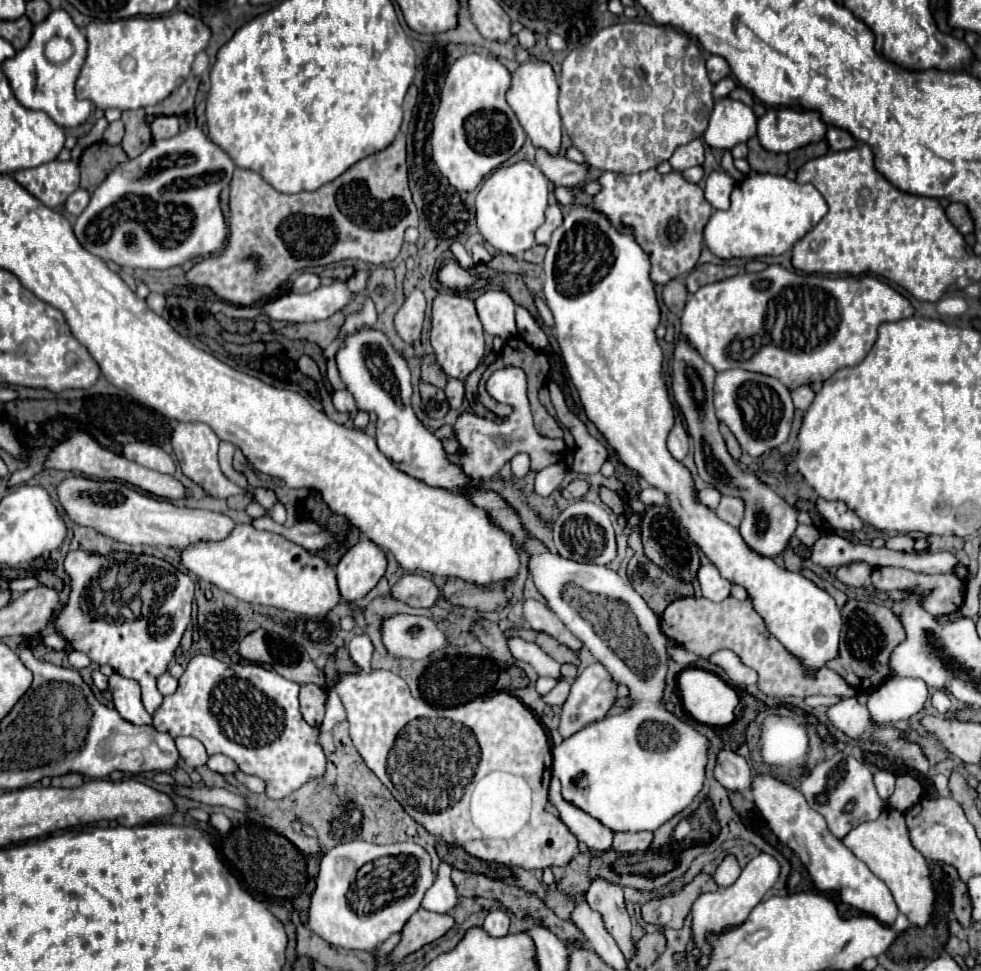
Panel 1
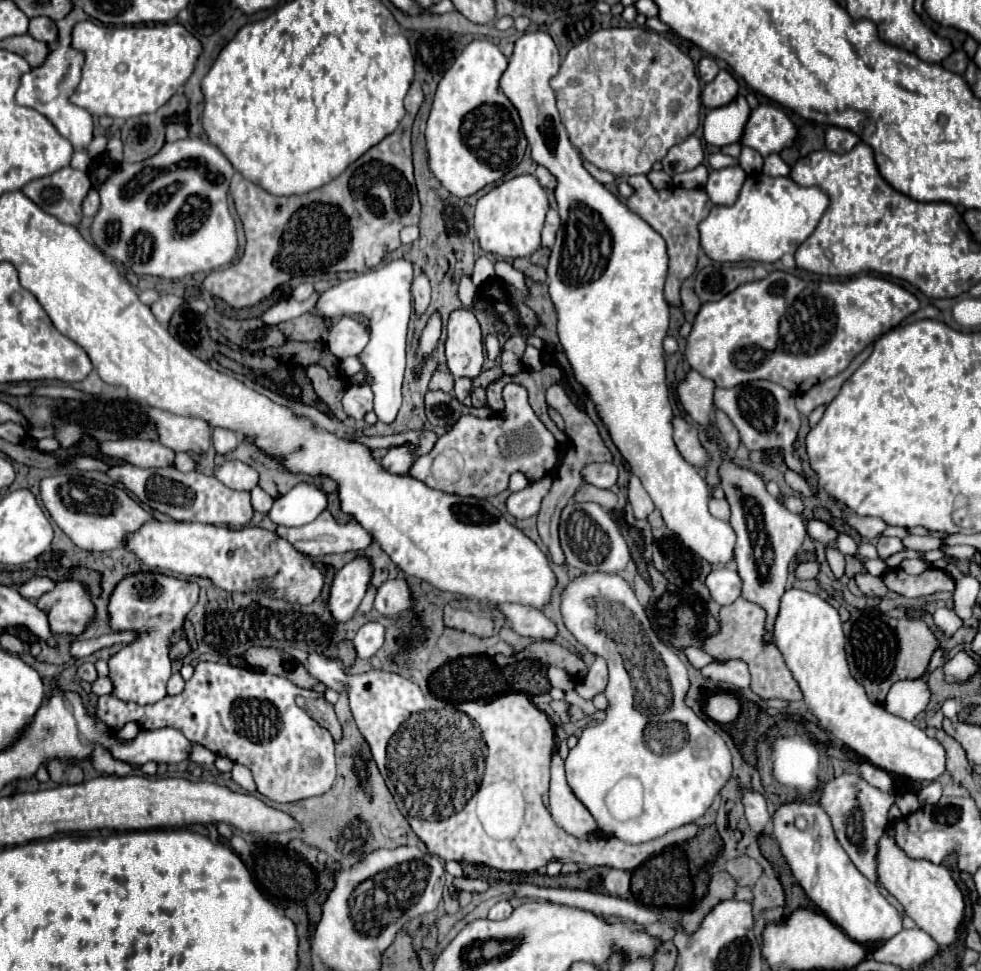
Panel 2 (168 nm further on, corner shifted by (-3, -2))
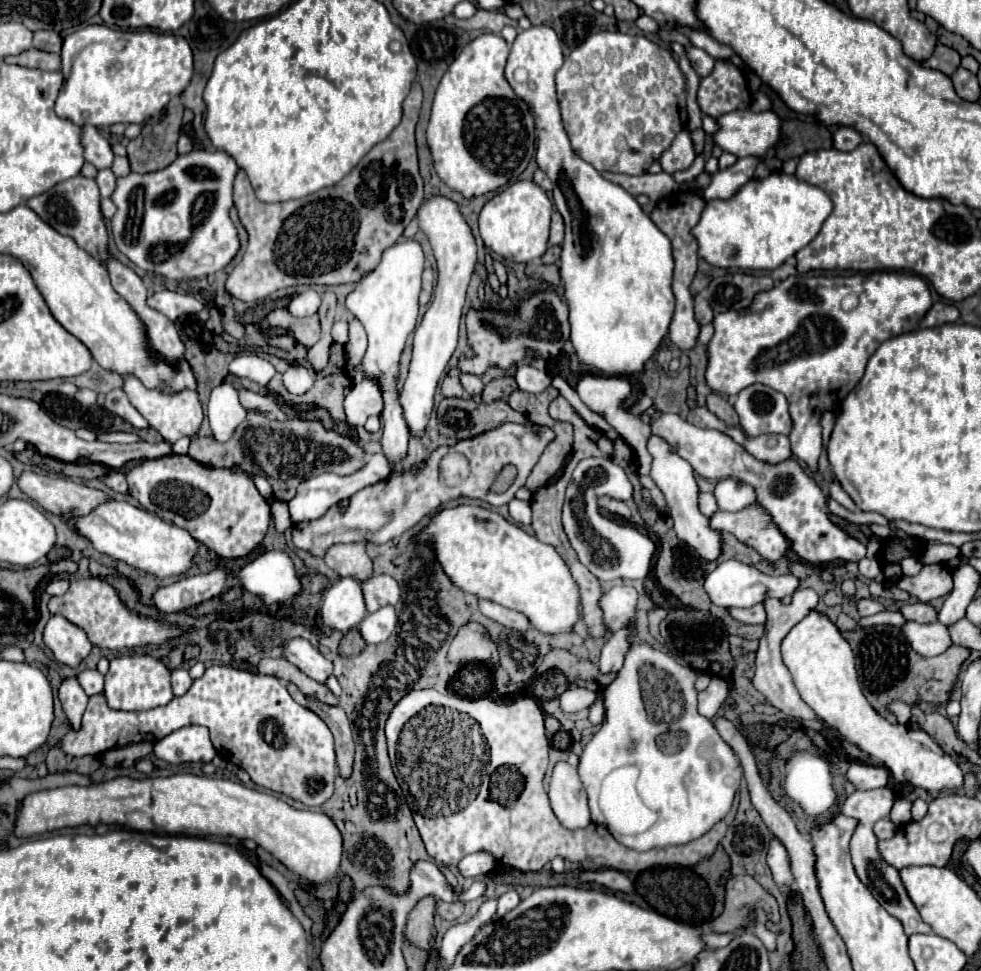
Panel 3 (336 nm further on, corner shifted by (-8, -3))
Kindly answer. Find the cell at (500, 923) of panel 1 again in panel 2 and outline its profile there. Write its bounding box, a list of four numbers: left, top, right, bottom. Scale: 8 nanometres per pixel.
[489,899,513,919]

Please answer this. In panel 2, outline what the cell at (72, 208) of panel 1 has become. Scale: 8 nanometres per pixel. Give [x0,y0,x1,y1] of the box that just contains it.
[83,191,101,219]

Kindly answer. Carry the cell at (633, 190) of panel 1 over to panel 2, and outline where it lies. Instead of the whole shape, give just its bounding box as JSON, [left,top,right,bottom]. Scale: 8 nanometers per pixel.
[627,175,713,307]

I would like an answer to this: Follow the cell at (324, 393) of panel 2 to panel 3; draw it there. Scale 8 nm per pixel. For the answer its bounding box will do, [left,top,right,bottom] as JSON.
[268,372,352,422]

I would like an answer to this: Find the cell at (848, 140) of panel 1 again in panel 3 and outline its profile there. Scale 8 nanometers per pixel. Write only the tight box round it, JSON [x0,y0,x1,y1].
[832,126,862,152]

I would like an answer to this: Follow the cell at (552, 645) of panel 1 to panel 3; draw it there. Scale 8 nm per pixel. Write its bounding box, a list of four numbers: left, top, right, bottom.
[538,650,610,690]

